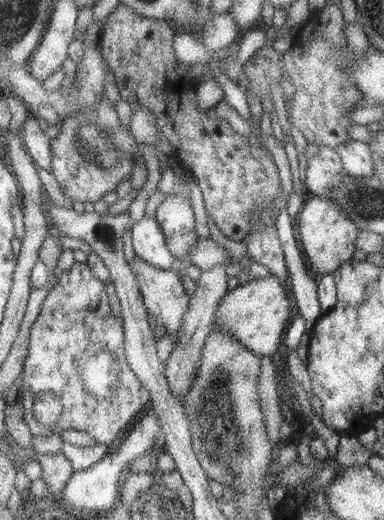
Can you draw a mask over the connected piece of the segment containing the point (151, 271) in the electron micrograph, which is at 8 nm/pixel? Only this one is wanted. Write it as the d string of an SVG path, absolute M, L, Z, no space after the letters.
M135 255L133 261L130 261L130 264L131 268L133 268L133 273L137 275L137 280L139 280L143 301L147 306L148 313L156 317L158 325L163 326L167 333L177 338L177 333L181 331L185 315L189 311L189 305L192 304L190 293L187 292L184 280L179 276L179 271L175 269L162 270L137 255Z

